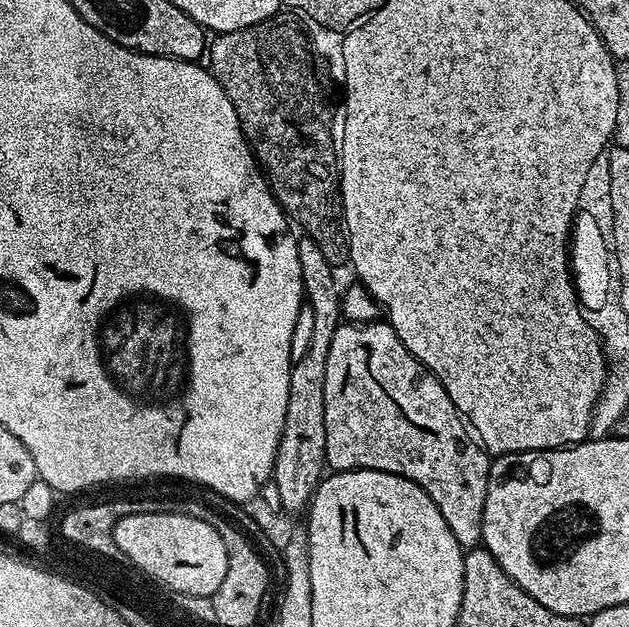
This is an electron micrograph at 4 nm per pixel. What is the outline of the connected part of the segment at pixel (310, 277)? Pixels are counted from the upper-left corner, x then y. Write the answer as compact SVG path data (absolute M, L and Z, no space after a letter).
M301 236L295 242L298 247L298 267L300 268L300 284L303 300L314 307L314 335L310 338L310 347L302 359L293 361L290 371L290 395L284 397L283 431L275 446L275 467L272 470L272 484L278 487L279 503L284 511L303 512L311 502L317 486L323 480L327 461L326 449L326 355L330 355L330 339L334 339L334 331L342 324L342 293L336 290L334 266L322 255L314 239Z

